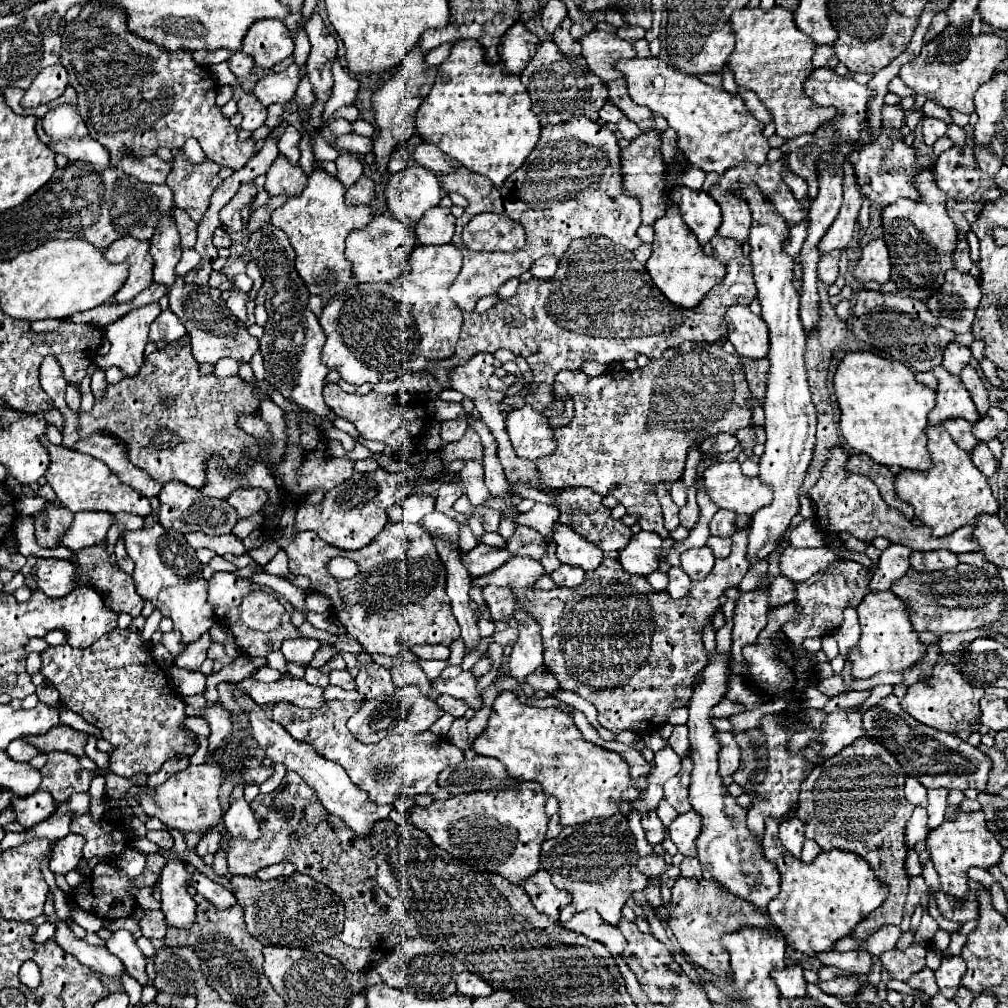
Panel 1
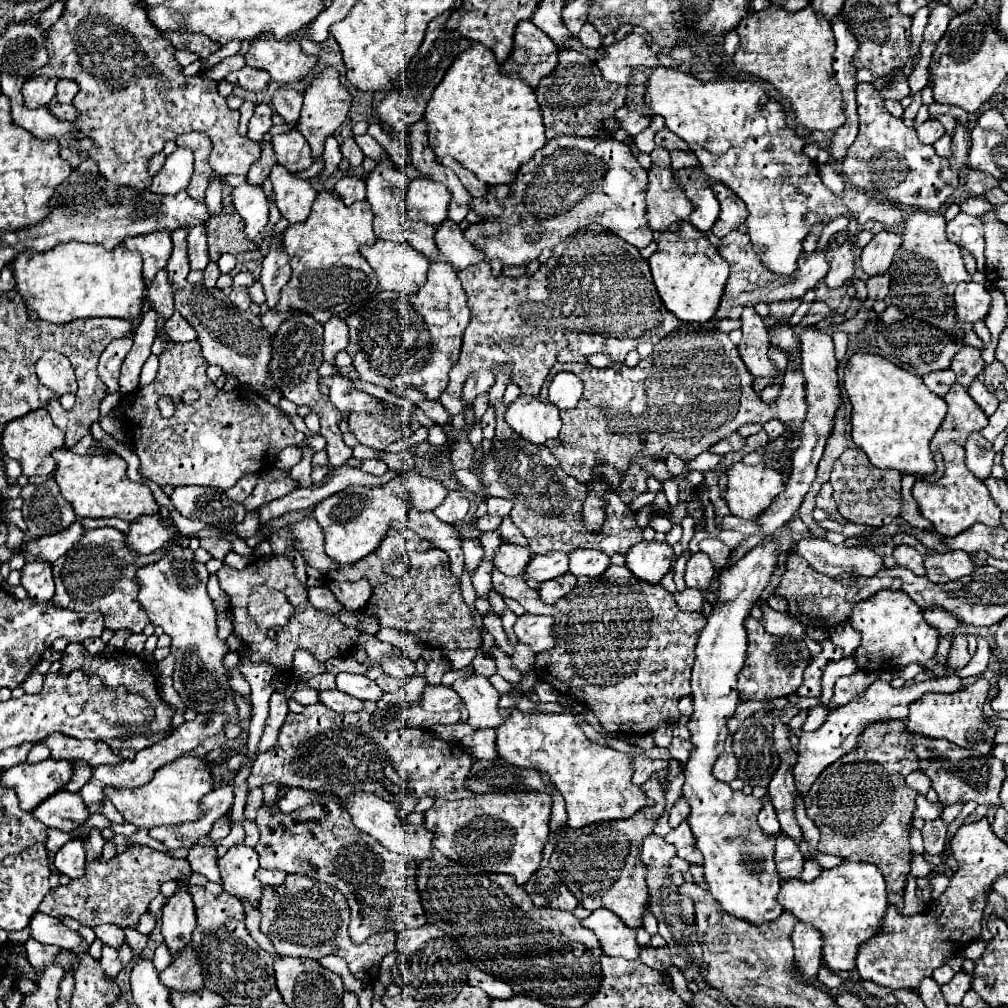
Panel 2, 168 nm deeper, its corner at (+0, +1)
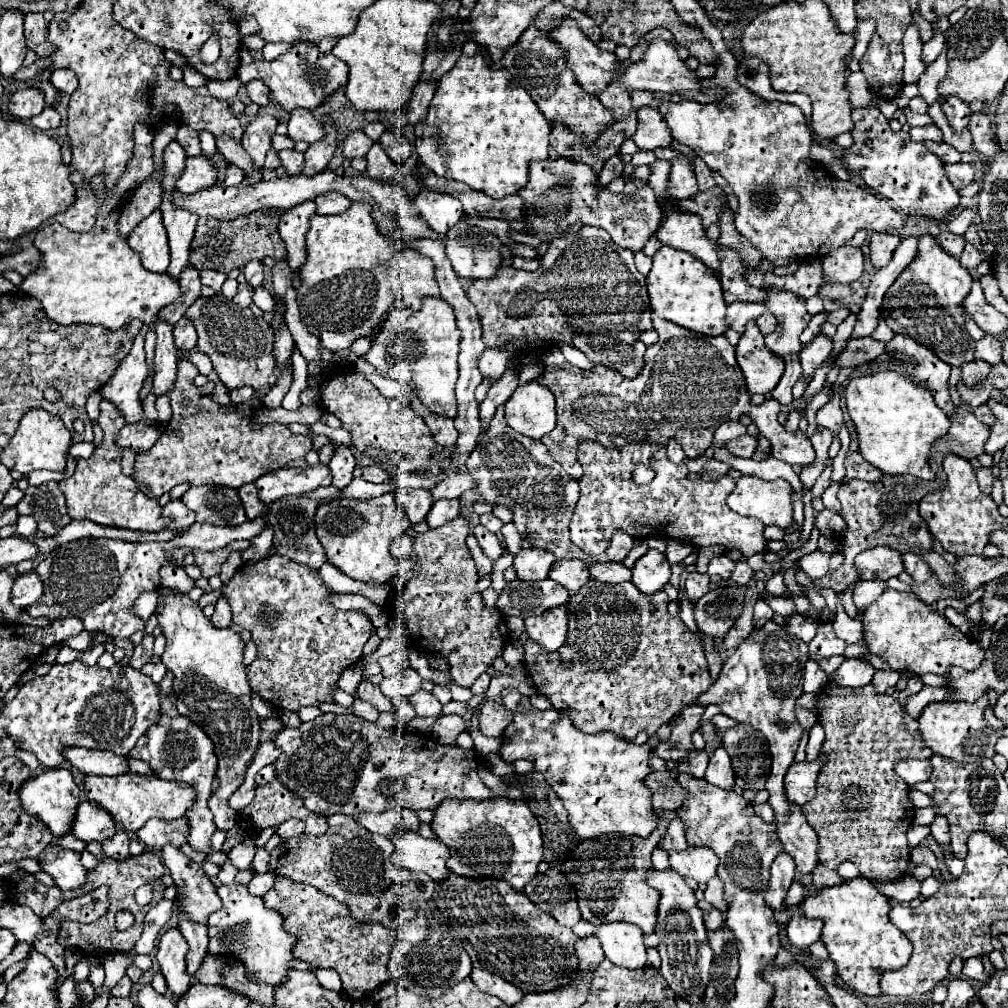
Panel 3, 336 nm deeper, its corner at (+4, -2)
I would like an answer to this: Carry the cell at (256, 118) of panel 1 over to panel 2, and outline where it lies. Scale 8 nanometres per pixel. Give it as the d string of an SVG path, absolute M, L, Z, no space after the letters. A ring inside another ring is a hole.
M257 104L257 106L255 106L255 112L253 112L251 120L249 120L247 138L259 142L259 140L263 138L263 134L269 132L269 128L273 126L273 124L271 124L271 114L273 114L273 110L269 110L267 104Z

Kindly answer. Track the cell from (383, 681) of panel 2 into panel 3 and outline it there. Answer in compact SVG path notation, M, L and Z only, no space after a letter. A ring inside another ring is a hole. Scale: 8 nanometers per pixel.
M407 667L407 669L399 671L397 675L385 677L379 687L389 699L411 697L413 693L417 693L421 689L421 677L419 677L419 673L415 669Z

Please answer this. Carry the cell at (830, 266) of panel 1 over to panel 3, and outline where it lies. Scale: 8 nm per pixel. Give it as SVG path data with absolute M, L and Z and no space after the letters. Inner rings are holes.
M837 247L823 257L823 273L829 283L851 283L863 273L863 253L859 247Z

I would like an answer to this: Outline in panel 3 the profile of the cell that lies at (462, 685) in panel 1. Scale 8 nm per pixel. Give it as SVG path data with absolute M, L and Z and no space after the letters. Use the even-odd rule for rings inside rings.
M487 701L481 707L479 729L485 737L501 737L507 725L513 721L513 711L495 701Z

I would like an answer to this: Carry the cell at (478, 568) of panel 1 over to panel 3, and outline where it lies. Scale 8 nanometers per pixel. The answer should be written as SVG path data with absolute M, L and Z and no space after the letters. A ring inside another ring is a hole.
M523 549L515 557L515 571L521 579L531 579L531 581L541 581L549 577L551 565L555 563L555 555L551 551L543 549Z

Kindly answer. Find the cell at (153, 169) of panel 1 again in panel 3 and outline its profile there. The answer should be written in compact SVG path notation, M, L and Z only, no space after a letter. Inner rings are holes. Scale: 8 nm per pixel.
M187 157L185 161L185 171L181 179L177 181L177 189L181 193L197 193L201 189L209 189L217 183L219 169L211 165L209 157Z

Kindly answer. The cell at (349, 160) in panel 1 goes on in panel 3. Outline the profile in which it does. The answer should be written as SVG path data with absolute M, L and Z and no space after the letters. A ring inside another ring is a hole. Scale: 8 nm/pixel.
M353 131L347 139L345 139L345 145L343 145L343 155L347 159L353 159L353 157L365 157L367 151L371 149L373 141L363 133L363 131Z

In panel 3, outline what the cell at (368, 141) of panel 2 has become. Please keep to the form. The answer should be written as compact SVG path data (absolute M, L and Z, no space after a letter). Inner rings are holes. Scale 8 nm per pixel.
M375 143L367 155L367 161L369 161L369 169L367 169L367 175L373 177L373 179L381 179L381 181L387 181L395 175L397 171L397 165L389 159L389 155L383 151L383 147L379 143Z

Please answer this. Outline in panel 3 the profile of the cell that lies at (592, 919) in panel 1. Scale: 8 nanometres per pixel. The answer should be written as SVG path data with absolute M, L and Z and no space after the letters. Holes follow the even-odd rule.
M607 923L599 925L595 933L601 941L605 957L619 967L645 967L647 949L643 945L643 931L629 923Z

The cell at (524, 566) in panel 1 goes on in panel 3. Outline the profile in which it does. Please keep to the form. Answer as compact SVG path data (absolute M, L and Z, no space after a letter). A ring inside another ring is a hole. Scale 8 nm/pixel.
M561 559L553 565L553 571L549 575L553 581L561 583L571 595L575 595L591 577L589 577L589 567L581 559Z

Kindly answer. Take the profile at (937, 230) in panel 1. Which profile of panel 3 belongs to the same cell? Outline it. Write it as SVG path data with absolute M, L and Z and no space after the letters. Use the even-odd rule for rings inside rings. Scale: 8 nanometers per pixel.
M931 235L919 237L917 259L899 275L899 279L889 287L881 303L881 317L887 325L901 335L915 339L917 343L931 349L941 361L949 365L963 365L973 361L975 341L965 333L963 301L971 291L971 275L959 265L949 253L945 253Z

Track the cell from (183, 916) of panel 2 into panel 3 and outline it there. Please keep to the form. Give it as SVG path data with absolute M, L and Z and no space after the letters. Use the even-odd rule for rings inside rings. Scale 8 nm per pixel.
M169 929L163 933L159 941L159 951L157 951L157 961L161 967L161 973L167 981L167 987L171 991L171 997L177 1001L193 983L193 977L187 973L185 965L185 953L187 953L187 943L177 929Z

